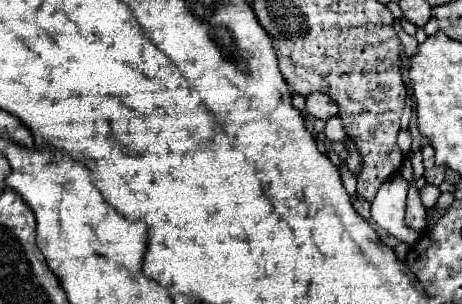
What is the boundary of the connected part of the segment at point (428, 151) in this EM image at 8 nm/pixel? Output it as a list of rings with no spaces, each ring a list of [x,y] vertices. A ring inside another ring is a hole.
[[[424,142],[422,156],[424,156],[424,178],[426,178],[426,182],[440,186],[444,182],[444,168],[434,166],[434,148],[428,142]]]

